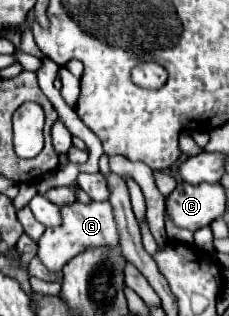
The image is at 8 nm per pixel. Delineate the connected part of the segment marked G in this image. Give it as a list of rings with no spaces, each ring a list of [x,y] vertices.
[[[90,200],[88,204],[72,202],[60,206],[60,210],[62,210],[62,224],[56,228],[46,228],[46,232],[38,240],[38,258],[50,272],[60,272],[62,266],[68,260],[72,260],[72,256],[82,254],[88,248],[102,248],[102,246],[116,248],[120,244],[114,210],[108,200],[106,202]]]

